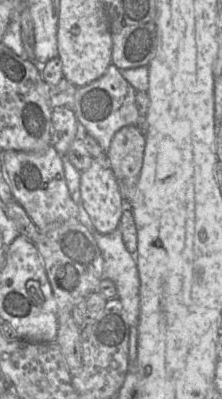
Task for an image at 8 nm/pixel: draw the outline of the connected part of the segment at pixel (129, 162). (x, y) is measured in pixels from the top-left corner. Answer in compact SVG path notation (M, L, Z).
M128 125L115 133L107 153L122 199L128 204L142 169L145 145L145 135L136 125Z

